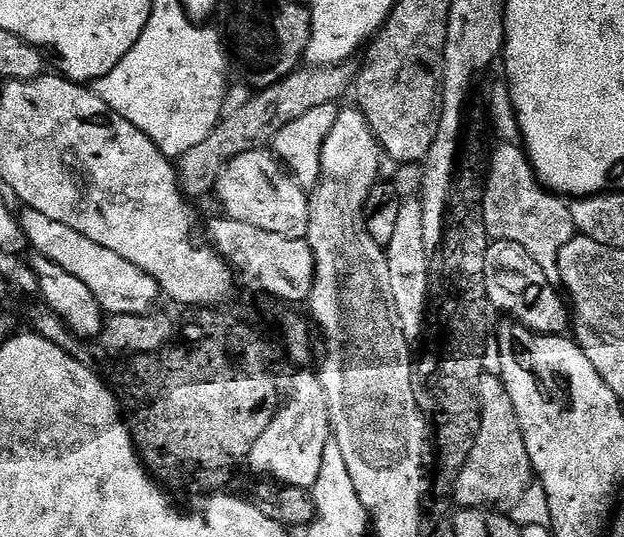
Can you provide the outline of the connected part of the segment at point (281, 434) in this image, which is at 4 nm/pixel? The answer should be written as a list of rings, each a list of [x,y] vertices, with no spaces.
[[[297,371],[289,385],[289,398],[284,398],[277,414],[271,419],[271,427],[259,435],[255,447],[251,447],[247,458],[257,473],[266,473],[266,478],[283,485],[294,485],[312,490],[319,479],[319,467],[323,464],[323,451],[331,440],[329,408],[323,383],[316,372]]]

